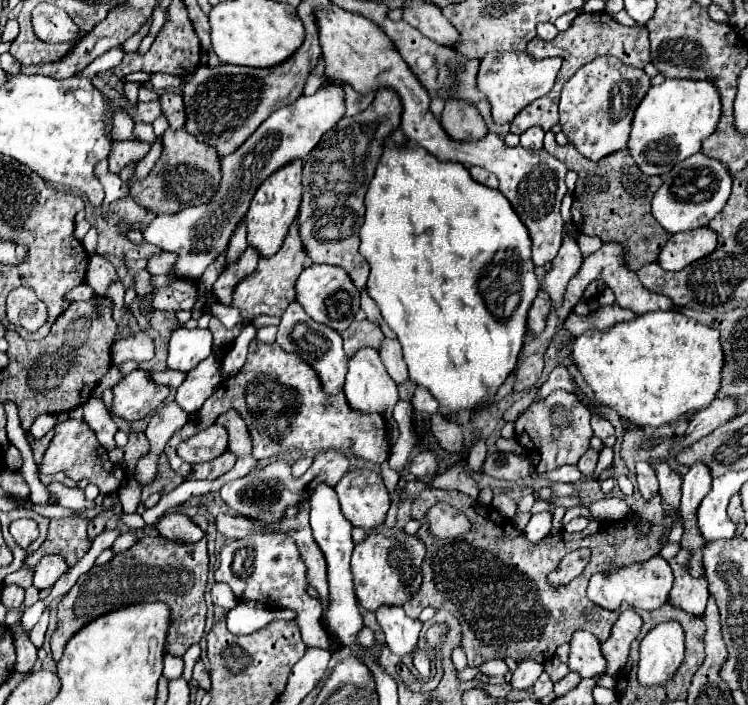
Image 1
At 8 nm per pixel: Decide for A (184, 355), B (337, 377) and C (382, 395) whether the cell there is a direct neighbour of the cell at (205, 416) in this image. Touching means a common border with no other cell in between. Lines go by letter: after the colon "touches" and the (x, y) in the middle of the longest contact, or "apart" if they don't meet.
A: apart
B: touches (308, 366)
C: touches (360, 413)

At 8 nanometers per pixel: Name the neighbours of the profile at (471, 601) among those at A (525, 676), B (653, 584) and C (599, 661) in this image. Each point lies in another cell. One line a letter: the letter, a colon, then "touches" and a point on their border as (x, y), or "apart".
A: touches (531, 659)
B: touches (608, 575)
C: touches (585, 631)

